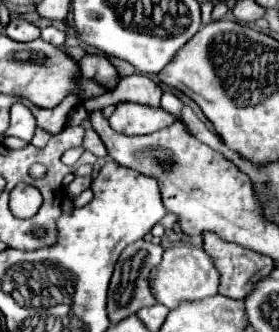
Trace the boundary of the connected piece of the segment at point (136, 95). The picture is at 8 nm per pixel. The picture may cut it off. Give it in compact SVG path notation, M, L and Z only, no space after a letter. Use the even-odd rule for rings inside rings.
M133 73L133 75L123 77L115 91L105 93L105 95L95 97L95 99L89 99L83 105L87 111L101 111L101 109L115 105L119 101L135 101L135 103L157 107L161 93L163 93L161 85L157 81L153 81L149 75Z

